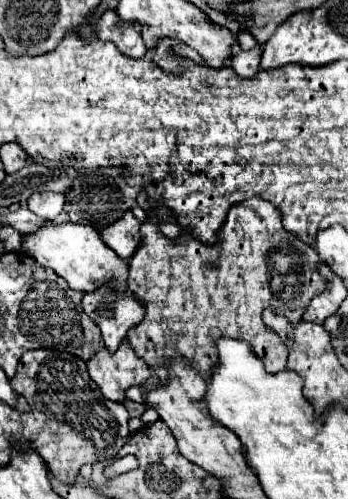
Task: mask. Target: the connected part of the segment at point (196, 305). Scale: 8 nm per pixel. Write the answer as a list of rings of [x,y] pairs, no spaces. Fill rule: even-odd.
[[[251,198],[251,200],[243,202],[243,206],[233,206],[233,208],[229,210],[229,216],[227,216],[225,224],[223,224],[223,230],[219,232],[219,242],[213,244],[213,246],[201,244],[201,242],[195,240],[189,232],[181,232],[179,240],[177,240],[177,242],[171,242],[169,238],[165,238],[165,236],[159,232],[159,224],[157,224],[155,218],[149,218],[149,220],[141,226],[141,238],[143,238],[143,242],[141,242],[139,250],[137,250],[135,256],[129,260],[129,280],[127,280],[127,282],[129,282],[129,292],[131,292],[133,296],[137,296],[137,300],[143,302],[143,306],[145,306],[145,316],[143,316],[141,324],[137,324],[133,330],[127,332],[127,342],[129,342],[129,346],[137,352],[137,356],[141,356],[141,358],[145,360],[145,364],[149,364],[149,368],[155,372],[155,376],[165,376],[165,368],[161,368],[161,360],[165,360],[165,356],[169,356],[169,352],[181,352],[181,356],[185,356],[185,360],[189,360],[189,364],[197,364],[197,372],[201,372],[201,376],[209,376],[209,368],[213,368],[213,364],[217,364],[217,350],[213,348],[213,340],[219,340],[221,336],[229,336],[229,338],[235,338],[235,340],[245,340],[245,342],[253,348],[253,354],[259,356],[259,358],[263,360],[267,372],[283,372],[283,370],[287,368],[287,366],[285,366],[285,364],[287,364],[287,348],[285,348],[285,344],[279,340],[279,336],[277,336],[275,332],[271,332],[269,328],[265,328],[265,324],[261,322],[261,312],[263,312],[265,308],[269,308],[271,312],[277,312],[277,314],[289,318],[289,324],[299,324],[299,322],[301,322],[301,316],[303,316],[303,312],[305,312],[305,308],[307,308],[307,304],[309,304],[309,300],[311,300],[313,296],[317,296],[317,292],[321,292],[321,288],[325,288],[327,280],[319,274],[319,266],[325,264],[325,260],[321,260],[321,258],[317,256],[317,250],[315,250],[315,248],[303,244],[297,236],[289,234],[289,232],[283,228],[283,224],[281,224],[281,212],[279,212],[271,202],[265,202],[265,200],[261,200],[261,198]],[[211,262],[215,262],[217,266],[211,268],[211,266],[209,266]]]

